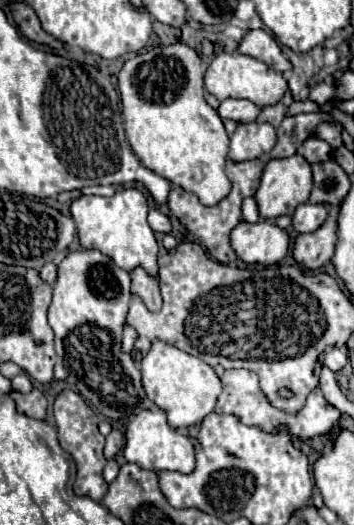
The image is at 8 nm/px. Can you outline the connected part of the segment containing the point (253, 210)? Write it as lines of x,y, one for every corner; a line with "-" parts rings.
245,199
243,201
243,219
249,221
249,223
257,223
259,221
259,211
257,211
255,199

